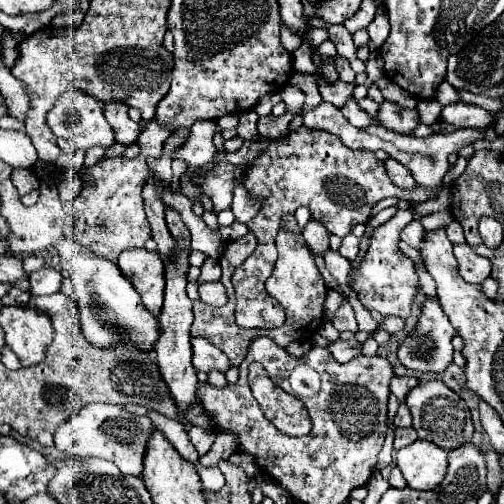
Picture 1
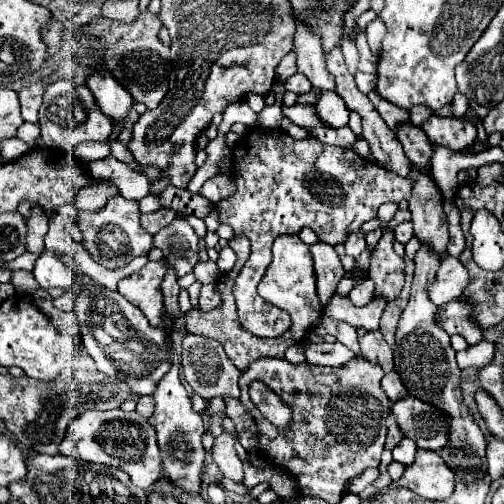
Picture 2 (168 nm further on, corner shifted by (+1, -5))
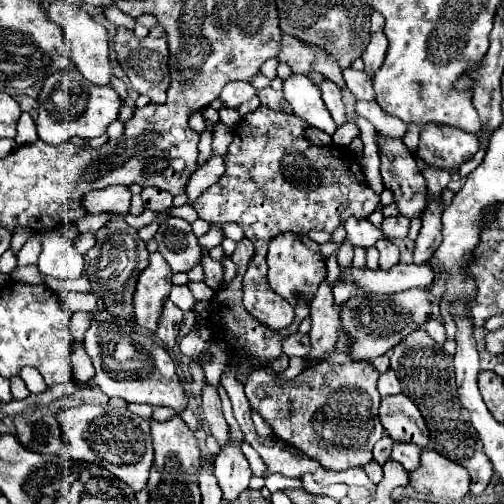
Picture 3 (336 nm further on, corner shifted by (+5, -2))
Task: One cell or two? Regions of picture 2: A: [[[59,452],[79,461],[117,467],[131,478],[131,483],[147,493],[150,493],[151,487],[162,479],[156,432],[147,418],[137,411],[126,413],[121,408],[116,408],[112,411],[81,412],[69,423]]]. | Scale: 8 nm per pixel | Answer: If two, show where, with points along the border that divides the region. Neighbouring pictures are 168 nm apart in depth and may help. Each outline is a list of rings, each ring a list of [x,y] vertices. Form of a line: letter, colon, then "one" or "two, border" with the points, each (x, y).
A: one

